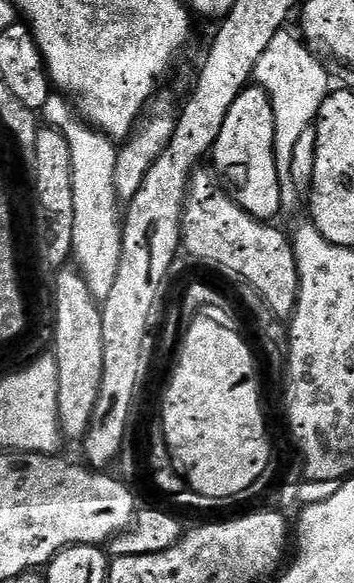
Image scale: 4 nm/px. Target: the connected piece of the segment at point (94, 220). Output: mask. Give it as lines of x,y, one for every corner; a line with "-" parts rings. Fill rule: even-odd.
54,96
47,100
43,122
48,129
63,132
71,144
71,172
75,188
75,232
73,233
73,258
76,269
85,277
93,297
104,300
111,296
115,272
119,272
121,255
121,228
123,214
115,188
115,160
118,147
114,139
89,125
71,105
68,97

